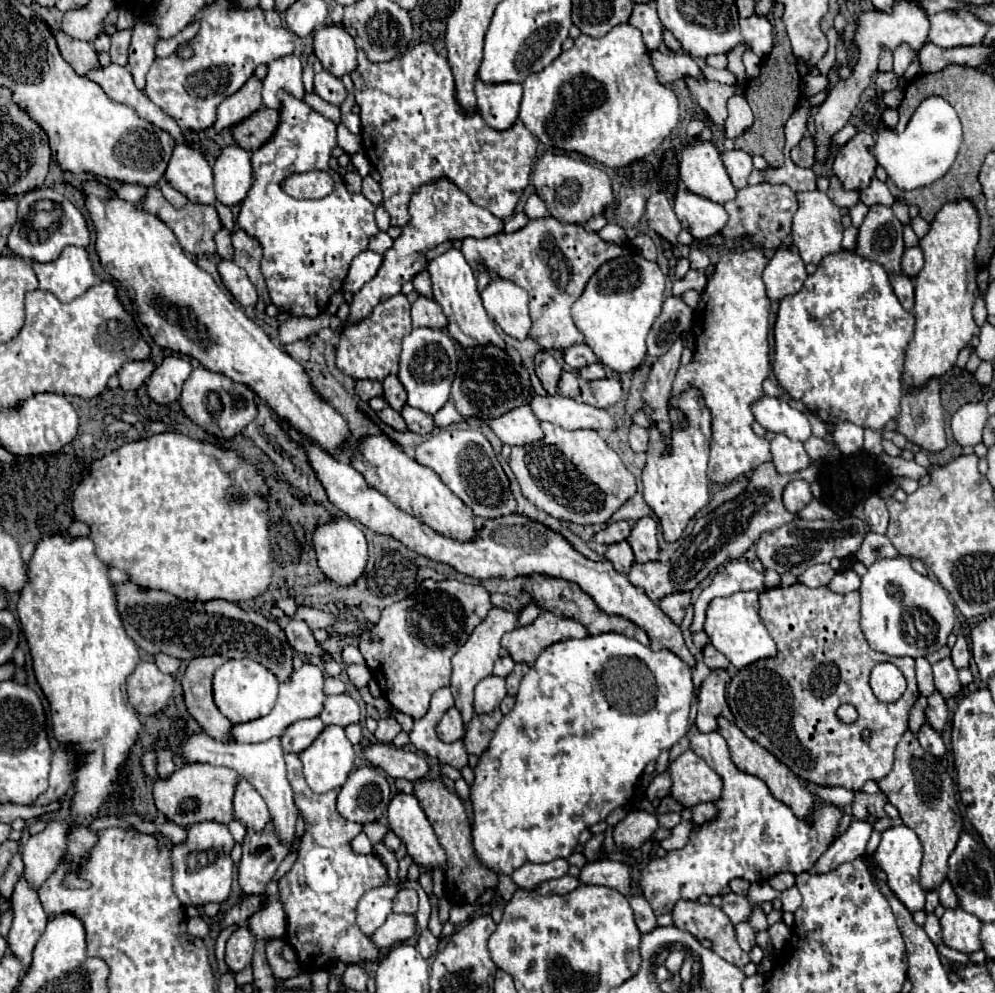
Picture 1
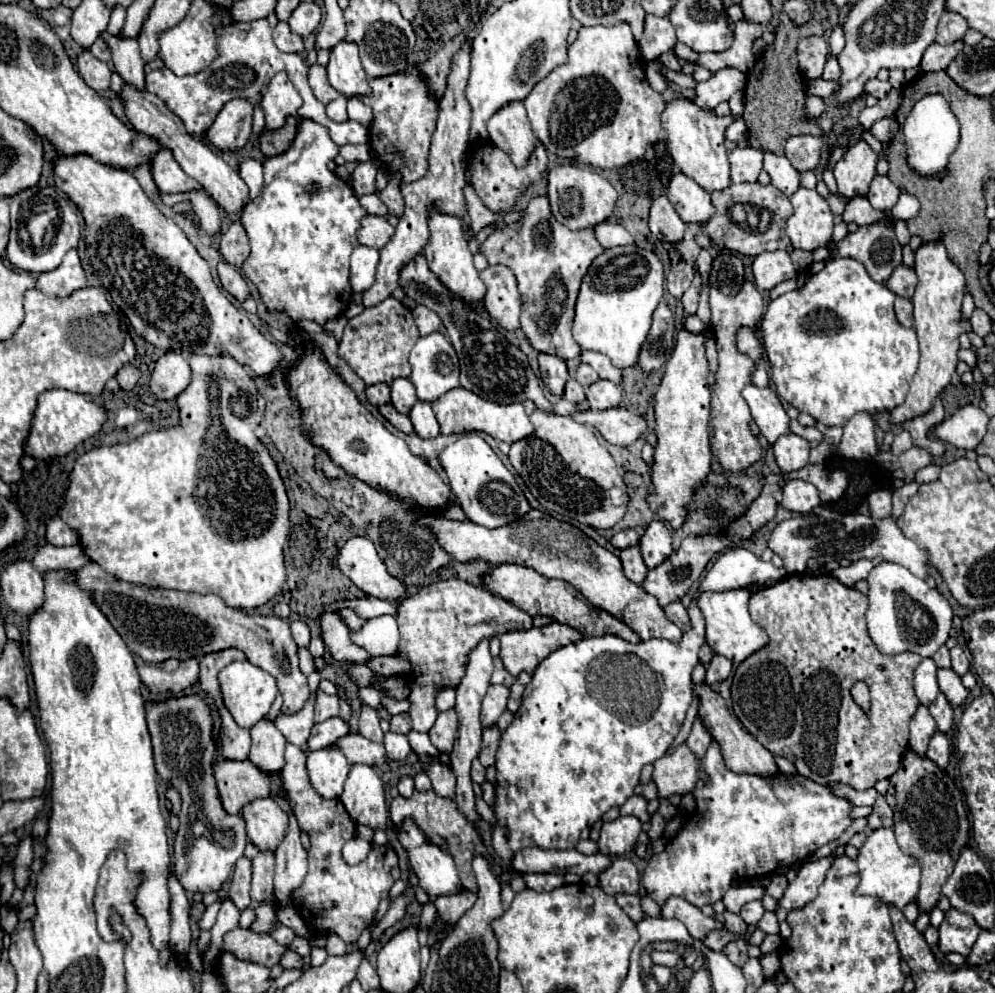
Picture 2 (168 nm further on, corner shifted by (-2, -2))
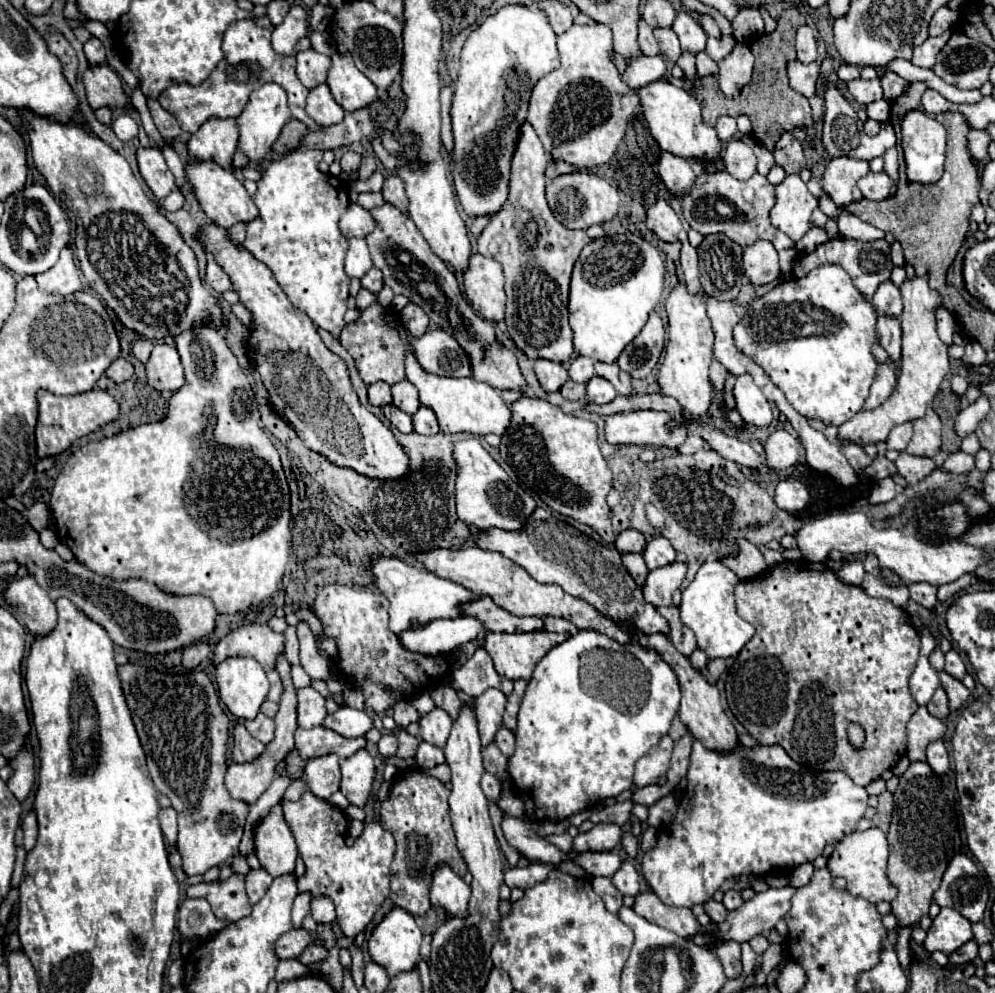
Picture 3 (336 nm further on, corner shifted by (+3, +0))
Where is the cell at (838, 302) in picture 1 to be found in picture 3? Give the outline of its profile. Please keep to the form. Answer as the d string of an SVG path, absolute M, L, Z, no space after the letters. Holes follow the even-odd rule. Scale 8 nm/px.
M823 265L805 277L785 281L755 299L749 305L747 315L733 329L733 335L737 347L763 367L795 411L807 419L819 419L825 425L839 427L861 411L865 399L869 397L873 377L877 375L879 361L871 353L873 345L879 345L877 319L877 309L873 309L873 303L867 297L857 293L849 273L845 273L841 265Z

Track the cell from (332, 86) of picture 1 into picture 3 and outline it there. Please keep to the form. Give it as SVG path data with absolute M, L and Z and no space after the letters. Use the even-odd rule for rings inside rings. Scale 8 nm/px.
M307 49L297 53L295 57L297 57L297 77L307 89L315 89L317 85L325 83L329 61L331 61L327 55Z

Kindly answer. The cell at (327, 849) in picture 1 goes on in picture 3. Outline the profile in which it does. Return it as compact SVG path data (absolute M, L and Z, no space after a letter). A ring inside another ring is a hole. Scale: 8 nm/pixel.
M305 791L299 801L281 801L281 807L305 861L305 873L297 879L299 893L329 897L337 909L337 925L347 937L355 937L389 897L389 865L395 855L393 835L375 821L365 823L363 835L357 837L353 847L347 847L343 829L347 815L343 809L329 805L311 791Z

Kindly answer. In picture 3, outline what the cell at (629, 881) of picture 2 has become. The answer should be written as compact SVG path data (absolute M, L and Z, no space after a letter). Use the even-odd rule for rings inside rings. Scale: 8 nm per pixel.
M623 861L623 865L617 869L617 873L611 877L611 881L623 895L635 897L639 893L639 875L629 861Z

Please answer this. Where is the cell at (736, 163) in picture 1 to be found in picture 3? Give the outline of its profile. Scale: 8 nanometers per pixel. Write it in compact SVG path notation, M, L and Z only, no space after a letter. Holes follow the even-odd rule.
M731 139L723 147L721 161L723 161L725 171L741 181L747 181L755 173L755 165L757 165L753 149L739 139Z

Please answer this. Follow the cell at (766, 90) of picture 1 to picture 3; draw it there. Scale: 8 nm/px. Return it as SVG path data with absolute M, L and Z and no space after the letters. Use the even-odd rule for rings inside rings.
M787 7L777 19L777 29L751 43L751 51L755 53L753 77L735 99L717 101L717 77L703 77L699 85L689 85L689 81L679 81L679 85L699 99L703 113L717 111L717 103L719 111L723 113L745 113L753 125L751 137L769 151L773 151L775 143L783 133L813 127L813 111L809 107L807 97L793 91L787 79L787 65L789 61L795 61L795 31L801 25L805 25L805 17L795 7Z

